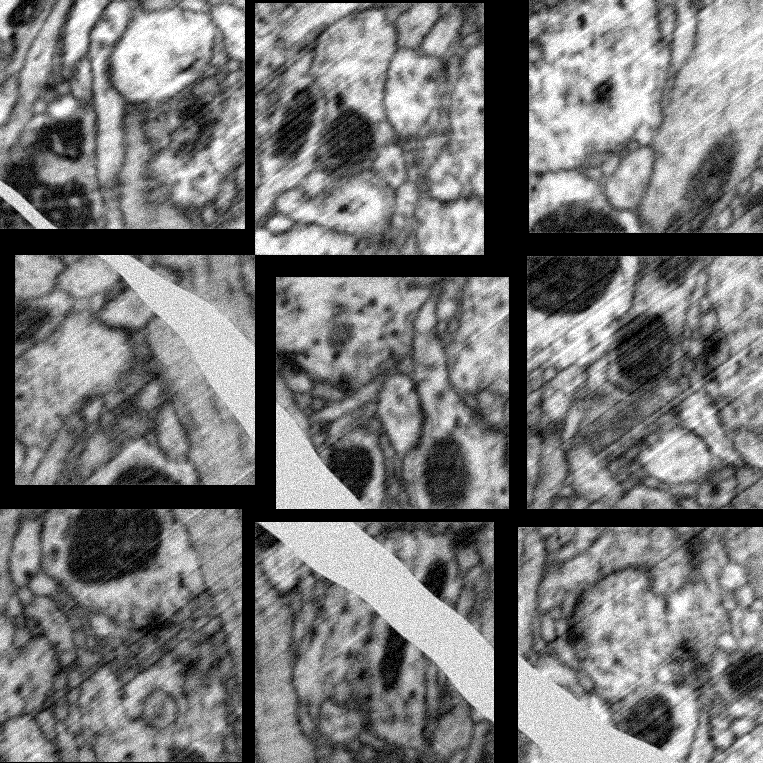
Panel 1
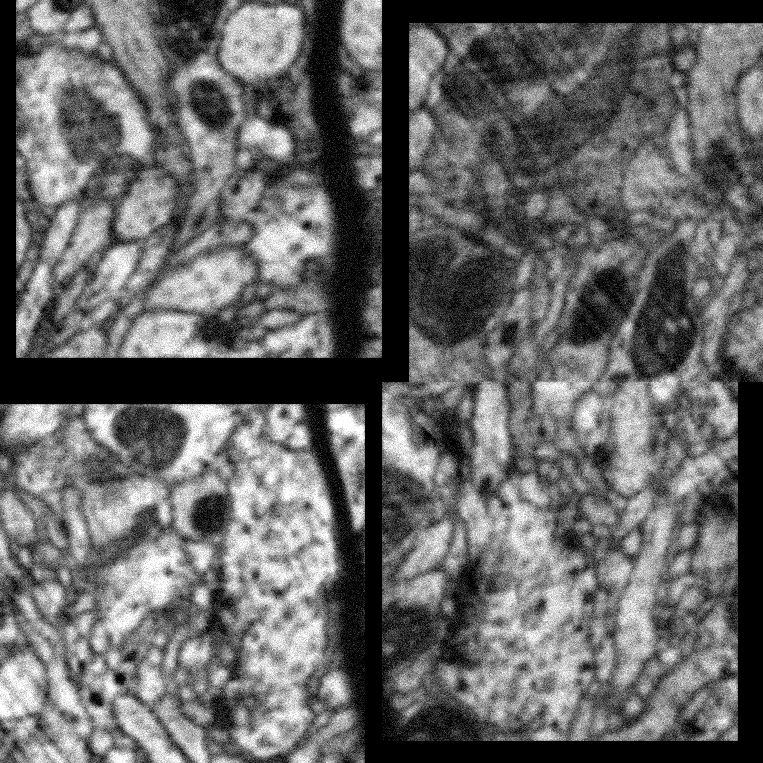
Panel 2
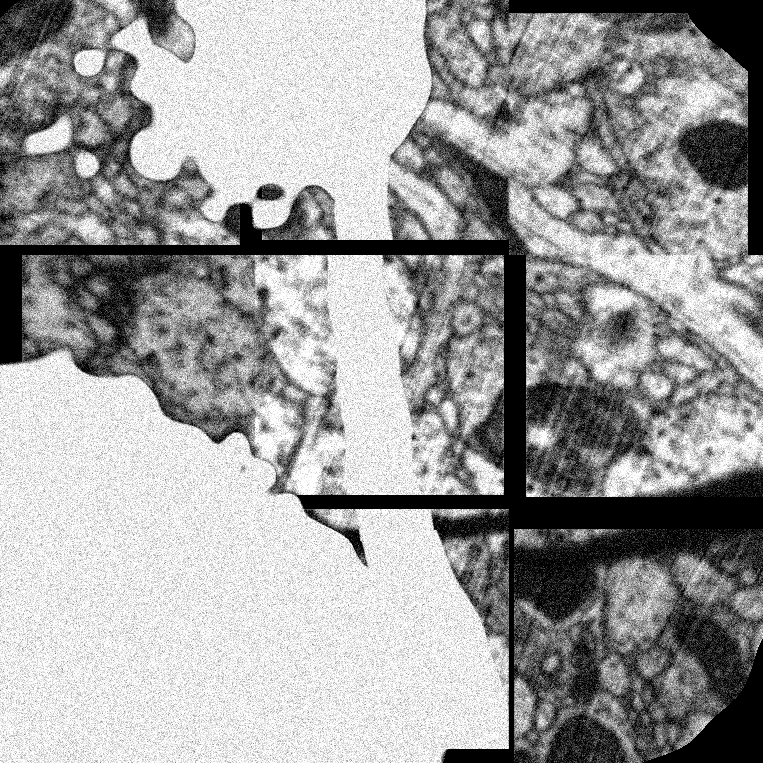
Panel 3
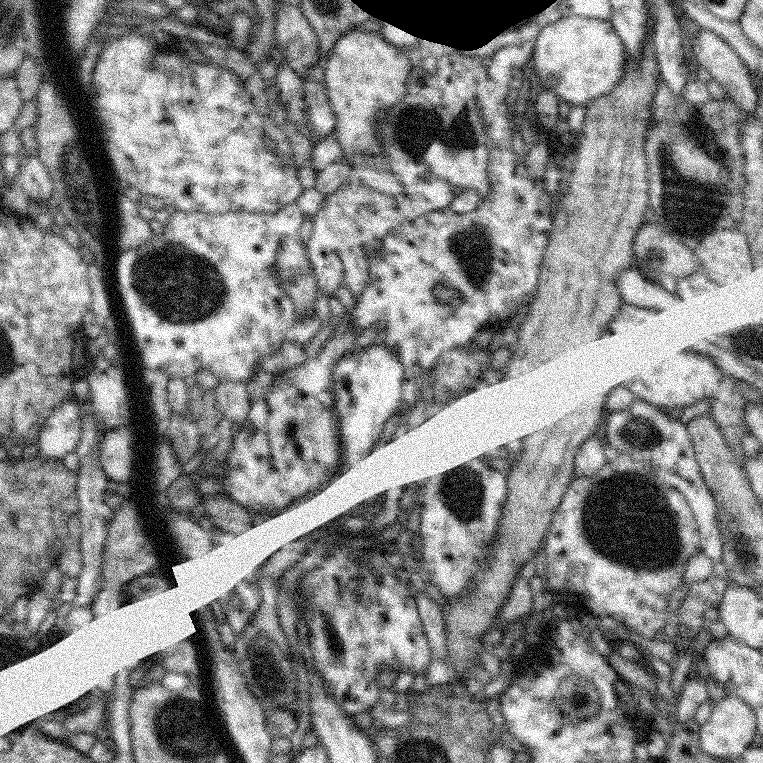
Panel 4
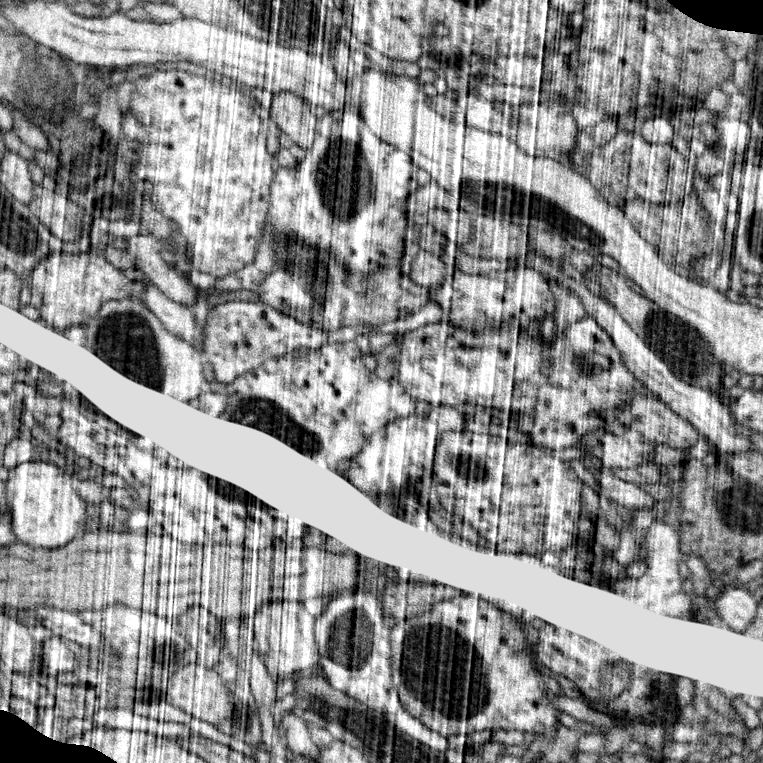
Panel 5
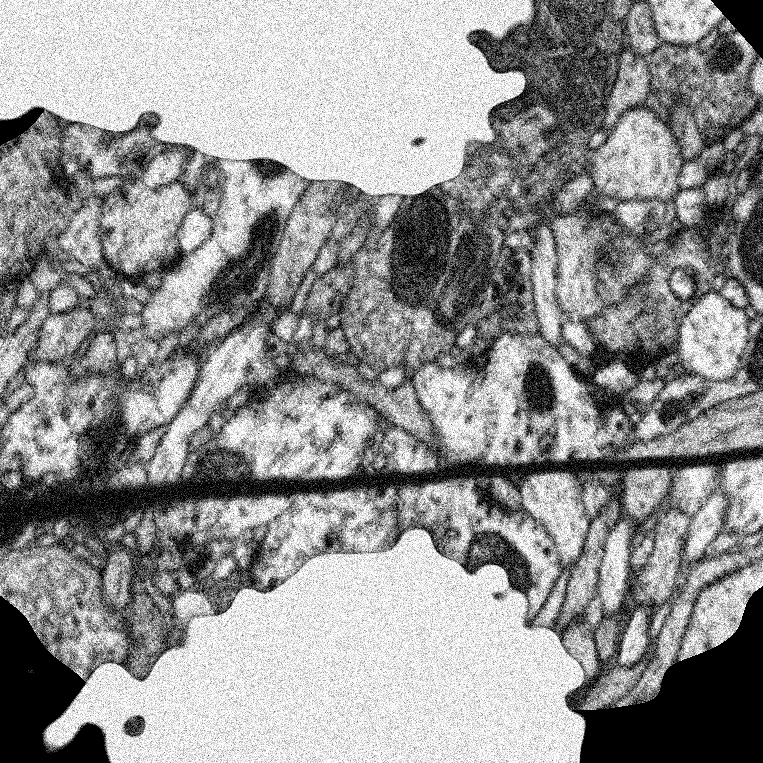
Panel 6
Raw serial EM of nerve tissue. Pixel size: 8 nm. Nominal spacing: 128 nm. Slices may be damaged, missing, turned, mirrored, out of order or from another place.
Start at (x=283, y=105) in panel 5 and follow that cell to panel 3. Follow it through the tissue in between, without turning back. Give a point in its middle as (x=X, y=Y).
(x=676, y=348)

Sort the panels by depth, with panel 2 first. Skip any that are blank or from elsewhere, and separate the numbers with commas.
2, 6, 3, 5, 4, 1

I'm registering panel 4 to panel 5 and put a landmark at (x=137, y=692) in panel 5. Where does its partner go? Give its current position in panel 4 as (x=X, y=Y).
(x=733, y=196)

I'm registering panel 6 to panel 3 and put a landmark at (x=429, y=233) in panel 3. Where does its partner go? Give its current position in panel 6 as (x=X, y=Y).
(x=242, y=383)

